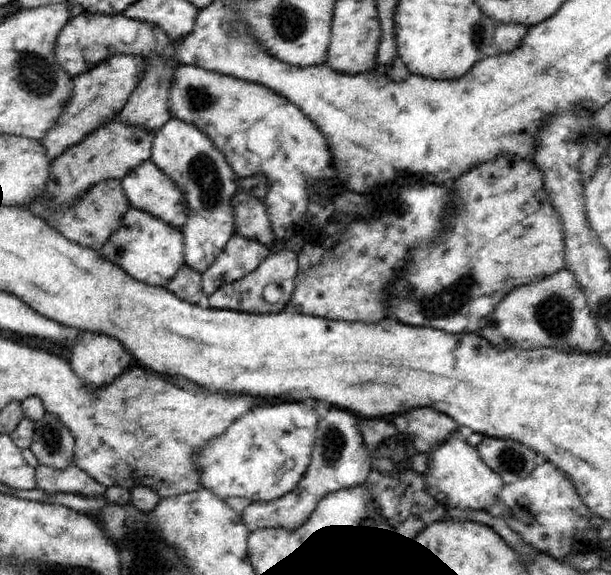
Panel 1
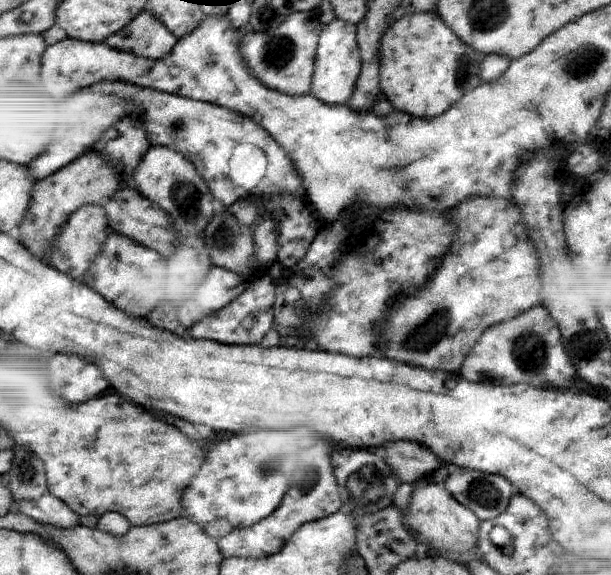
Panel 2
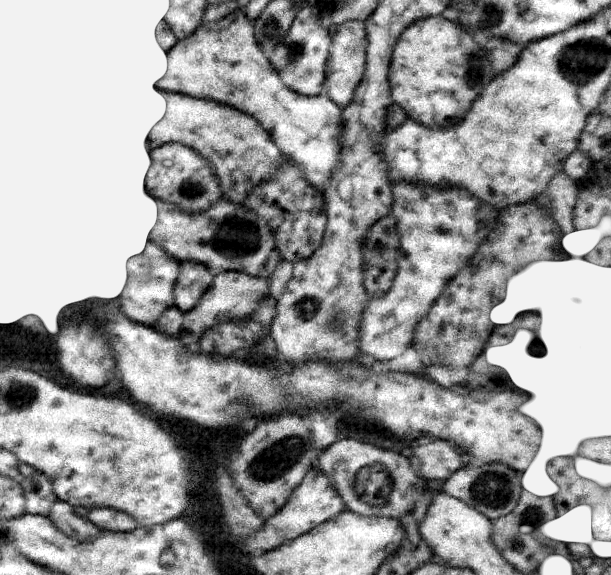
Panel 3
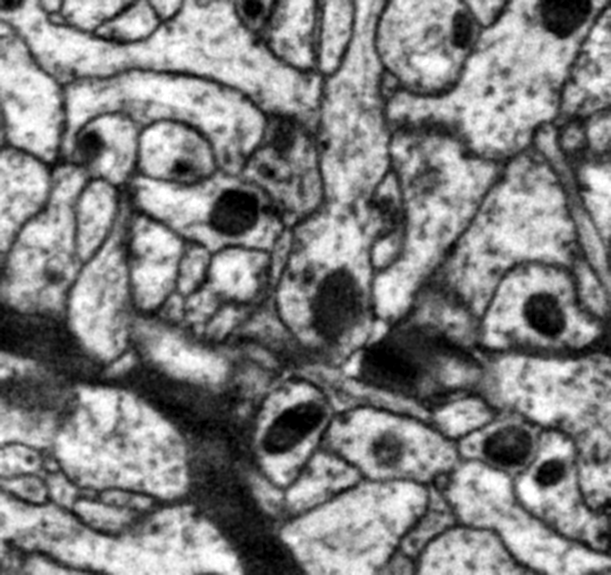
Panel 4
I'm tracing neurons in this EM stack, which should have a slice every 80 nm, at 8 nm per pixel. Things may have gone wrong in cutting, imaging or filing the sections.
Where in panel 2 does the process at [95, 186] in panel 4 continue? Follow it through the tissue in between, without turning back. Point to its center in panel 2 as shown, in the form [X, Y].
[81, 241]

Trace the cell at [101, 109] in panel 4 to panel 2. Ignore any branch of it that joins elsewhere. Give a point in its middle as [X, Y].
[206, 133]

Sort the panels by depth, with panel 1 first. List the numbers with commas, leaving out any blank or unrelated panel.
1, 2, 3, 4

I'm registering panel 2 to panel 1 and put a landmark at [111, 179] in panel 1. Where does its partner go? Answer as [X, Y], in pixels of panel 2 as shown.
[88, 205]

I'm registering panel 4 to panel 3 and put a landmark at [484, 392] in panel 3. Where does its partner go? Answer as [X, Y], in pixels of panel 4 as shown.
[489, 349]

